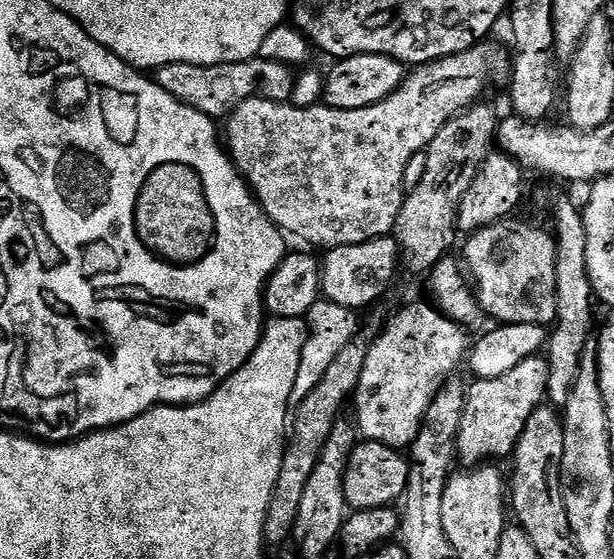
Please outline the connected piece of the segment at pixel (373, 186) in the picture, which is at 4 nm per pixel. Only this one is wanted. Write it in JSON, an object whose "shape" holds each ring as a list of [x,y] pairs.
{"shape":[[[485,39],[472,49],[462,51],[458,55],[443,57],[437,61],[431,61],[425,65],[415,66],[405,76],[404,82],[386,99],[374,103],[370,107],[361,109],[332,109],[330,106],[317,103],[315,105],[297,105],[295,103],[285,103],[283,101],[267,101],[261,97],[251,97],[249,101],[244,101],[238,108],[232,110],[226,118],[228,124],[228,141],[226,137],[226,148],[228,156],[240,170],[244,180],[248,182],[253,194],[258,198],[261,207],[266,211],[266,215],[284,230],[285,234],[301,237],[304,241],[309,241],[312,245],[324,245],[328,249],[337,249],[343,245],[359,245],[361,241],[373,241],[375,237],[387,237],[393,232],[395,227],[395,217],[403,205],[406,196],[404,187],[404,172],[411,157],[416,152],[425,152],[428,144],[438,135],[439,129],[454,116],[463,113],[464,110],[471,108],[485,95],[484,88],[488,84],[500,85],[509,80],[512,76],[512,60],[509,50],[508,53],[500,45],[495,45],[492,39]]]}

